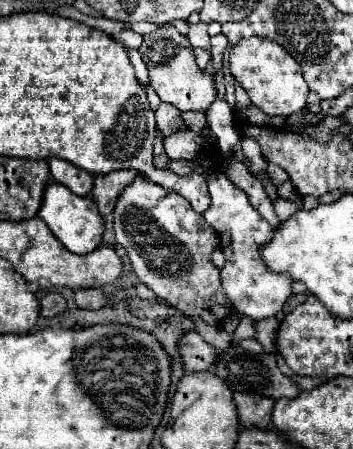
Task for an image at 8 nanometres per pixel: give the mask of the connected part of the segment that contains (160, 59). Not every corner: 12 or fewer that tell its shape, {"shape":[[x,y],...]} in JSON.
{"shape":[[173,26],[139,46],[149,84],[179,112],[207,112],[215,76]]}

